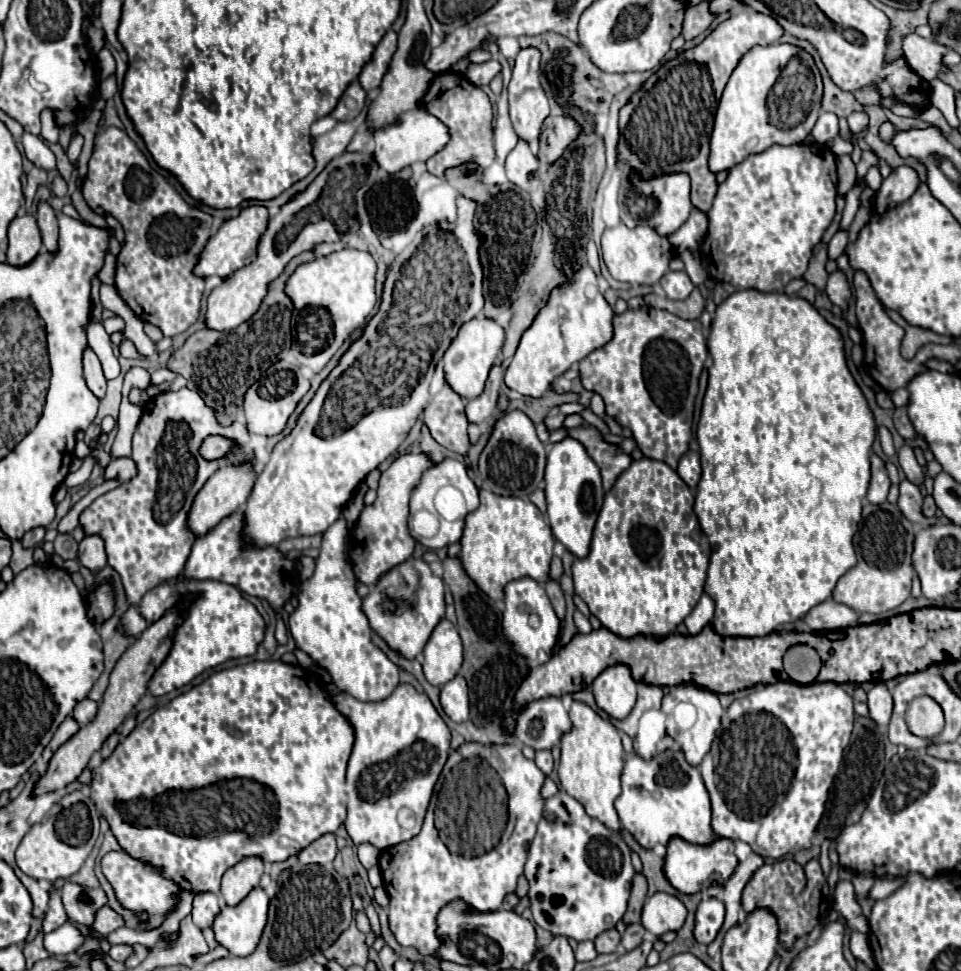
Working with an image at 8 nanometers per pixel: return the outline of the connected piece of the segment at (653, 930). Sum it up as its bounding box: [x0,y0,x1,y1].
[642,892,684,936]

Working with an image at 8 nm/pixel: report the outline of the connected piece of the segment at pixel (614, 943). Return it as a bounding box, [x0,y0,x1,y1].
[594,928,620,954]

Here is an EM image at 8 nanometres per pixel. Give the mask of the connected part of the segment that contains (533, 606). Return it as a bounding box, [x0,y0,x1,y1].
[502,578,560,660]

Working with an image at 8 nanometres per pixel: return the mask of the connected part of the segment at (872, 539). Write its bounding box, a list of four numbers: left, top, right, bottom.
[832,504,916,612]

